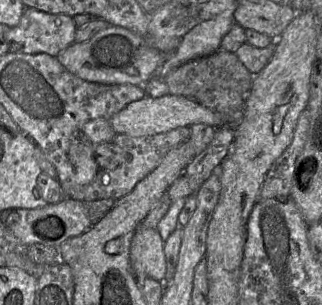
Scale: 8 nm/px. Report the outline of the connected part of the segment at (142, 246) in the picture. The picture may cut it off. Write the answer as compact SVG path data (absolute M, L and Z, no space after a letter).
M137 228L130 247L130 263L134 274L162 281L166 274L164 243L156 228Z

